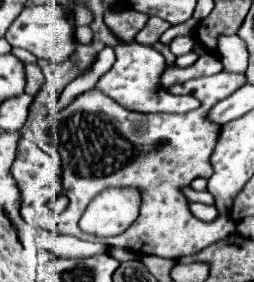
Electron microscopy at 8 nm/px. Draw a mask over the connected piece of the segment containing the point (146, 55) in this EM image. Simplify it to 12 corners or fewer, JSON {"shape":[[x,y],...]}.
{"shape":[[117,44],[97,88],[133,112],[185,114],[193,96],[161,88],[153,46]]}

